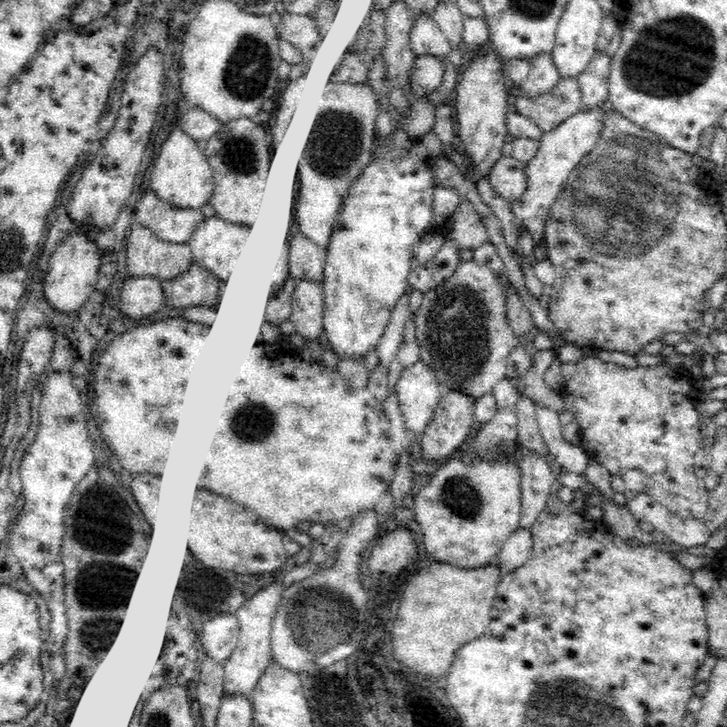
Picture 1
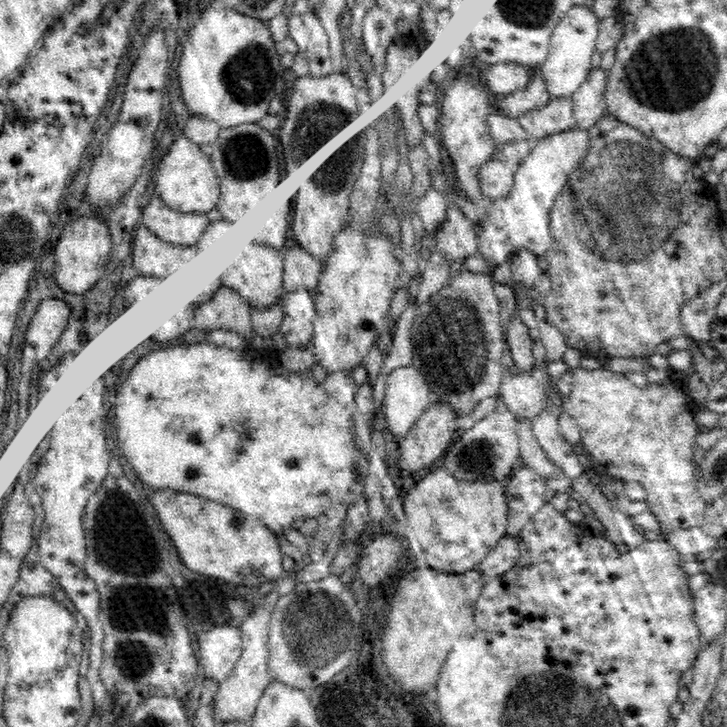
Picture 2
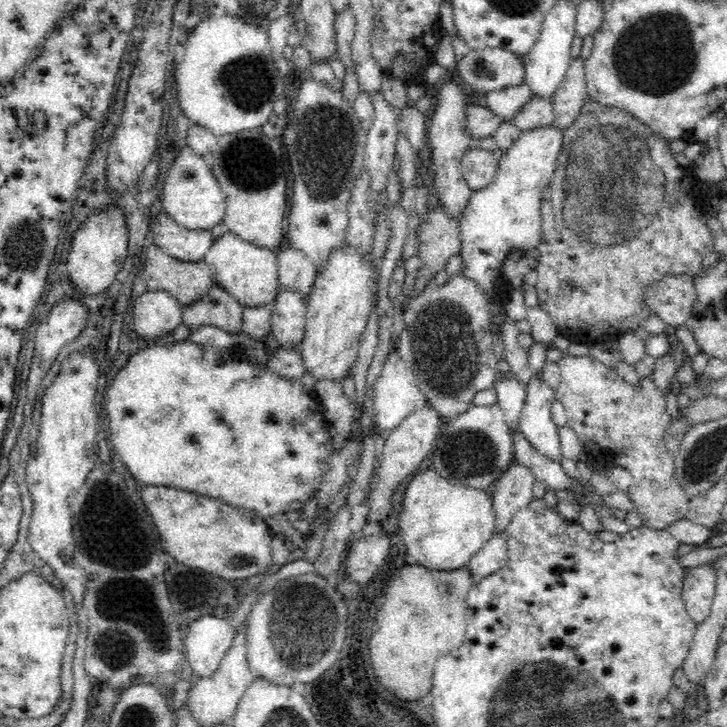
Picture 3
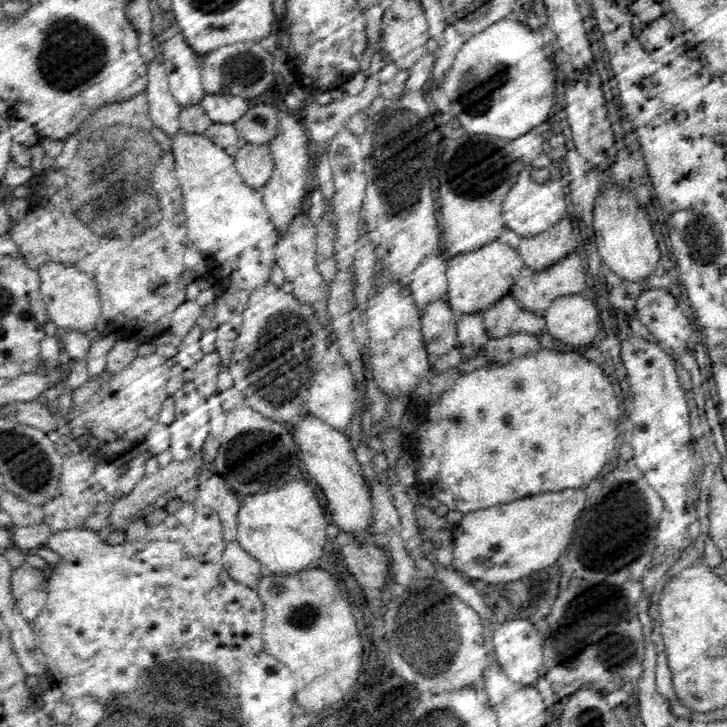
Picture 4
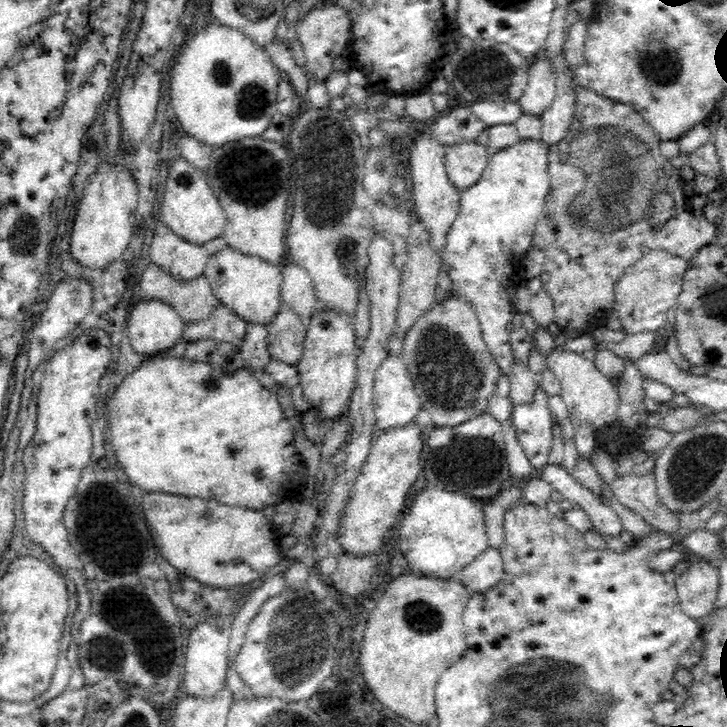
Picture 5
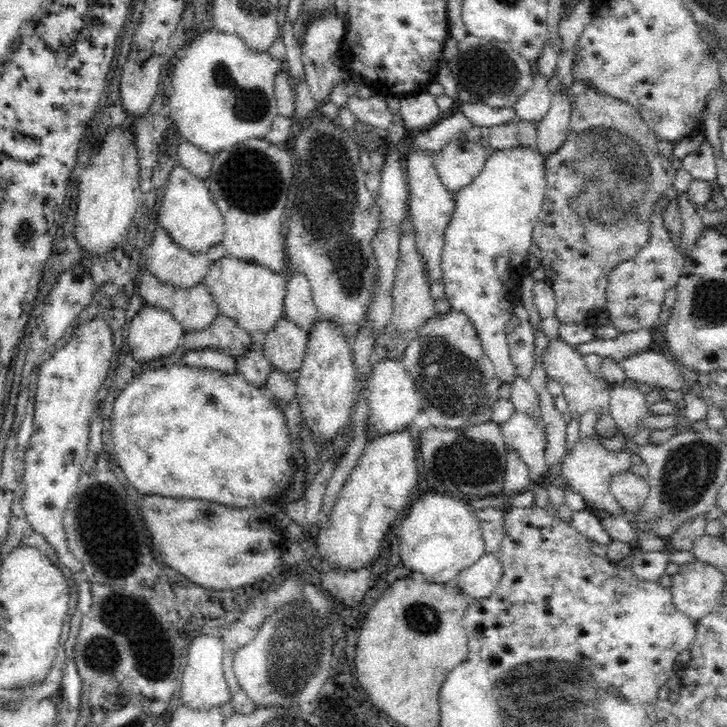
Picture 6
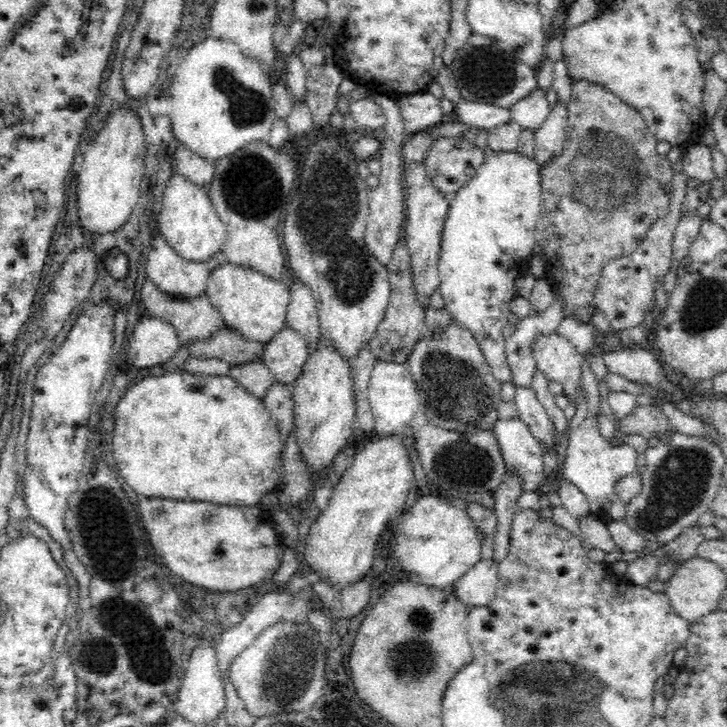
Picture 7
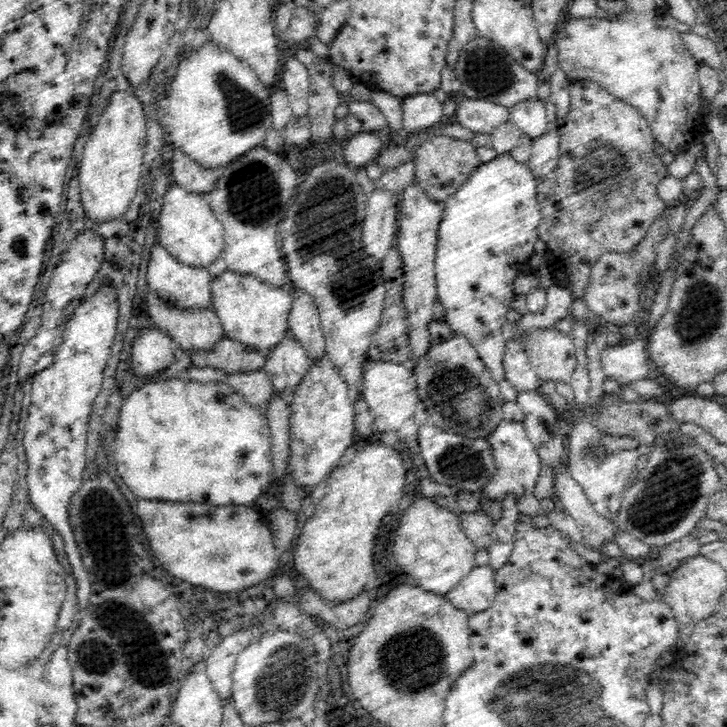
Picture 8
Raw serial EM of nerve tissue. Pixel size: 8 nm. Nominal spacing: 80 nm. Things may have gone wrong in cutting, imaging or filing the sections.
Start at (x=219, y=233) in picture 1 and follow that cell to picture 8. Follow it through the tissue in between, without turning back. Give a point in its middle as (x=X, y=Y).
(x=255, y=313)

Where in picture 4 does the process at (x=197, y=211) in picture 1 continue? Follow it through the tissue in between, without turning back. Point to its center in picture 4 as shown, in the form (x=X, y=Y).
(x=538, y=251)

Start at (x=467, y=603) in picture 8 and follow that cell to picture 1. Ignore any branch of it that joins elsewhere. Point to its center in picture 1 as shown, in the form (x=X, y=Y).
(x=519, y=548)

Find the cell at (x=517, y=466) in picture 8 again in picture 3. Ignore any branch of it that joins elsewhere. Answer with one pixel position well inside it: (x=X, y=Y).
(x=535, y=422)

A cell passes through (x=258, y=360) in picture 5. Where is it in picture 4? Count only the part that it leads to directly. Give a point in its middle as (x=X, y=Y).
(x=470, y=336)

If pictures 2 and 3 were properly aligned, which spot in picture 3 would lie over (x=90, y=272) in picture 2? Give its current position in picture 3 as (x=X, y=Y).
(x=103, y=284)

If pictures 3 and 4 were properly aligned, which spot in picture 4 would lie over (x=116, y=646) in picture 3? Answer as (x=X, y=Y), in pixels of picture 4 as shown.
(x=610, y=646)

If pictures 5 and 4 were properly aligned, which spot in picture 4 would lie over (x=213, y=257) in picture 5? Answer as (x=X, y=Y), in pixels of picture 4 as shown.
(x=513, y=257)

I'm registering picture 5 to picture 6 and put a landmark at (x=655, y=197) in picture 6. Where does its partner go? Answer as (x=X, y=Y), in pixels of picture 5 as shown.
(x=655, y=197)

